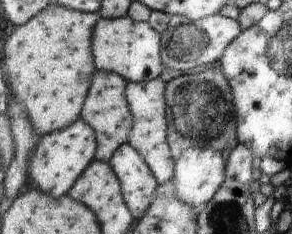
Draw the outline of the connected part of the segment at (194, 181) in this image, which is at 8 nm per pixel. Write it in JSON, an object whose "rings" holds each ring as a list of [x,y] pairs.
{"rings":[[[188,149],[179,156],[176,165],[177,197],[185,205],[202,208],[223,187],[225,161],[221,151],[213,149]]]}

